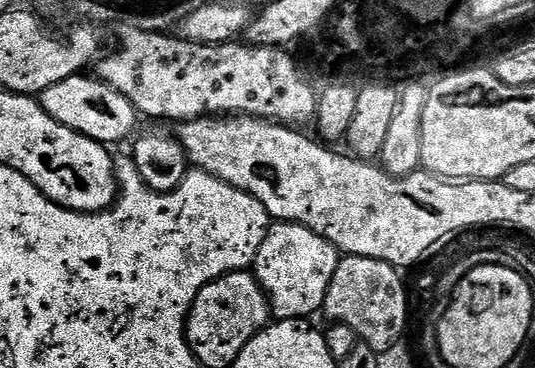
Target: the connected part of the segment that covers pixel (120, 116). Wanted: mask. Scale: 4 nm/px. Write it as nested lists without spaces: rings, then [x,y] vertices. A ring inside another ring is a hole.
[[[80,73],[73,77],[65,77],[65,81],[57,81],[57,85],[49,85],[39,94],[38,101],[53,117],[53,121],[61,121],[69,129],[89,137],[93,141],[104,145],[119,143],[135,127],[137,112],[135,107],[129,101],[129,97],[121,97],[113,85],[103,82],[98,77],[92,77],[90,74]]]

